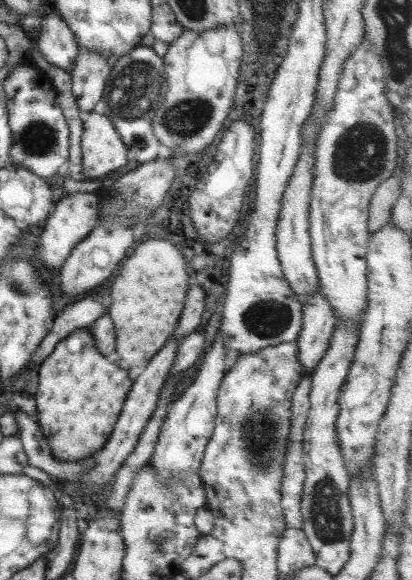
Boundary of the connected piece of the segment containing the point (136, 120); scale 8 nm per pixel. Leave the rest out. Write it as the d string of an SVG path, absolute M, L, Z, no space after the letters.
M139 45L127 55L114 60L103 96L95 105L95 112L111 119L123 144L135 152L137 162L146 163L167 153L151 126L151 117L160 105L161 97L167 93L167 84L164 60L151 47Z

